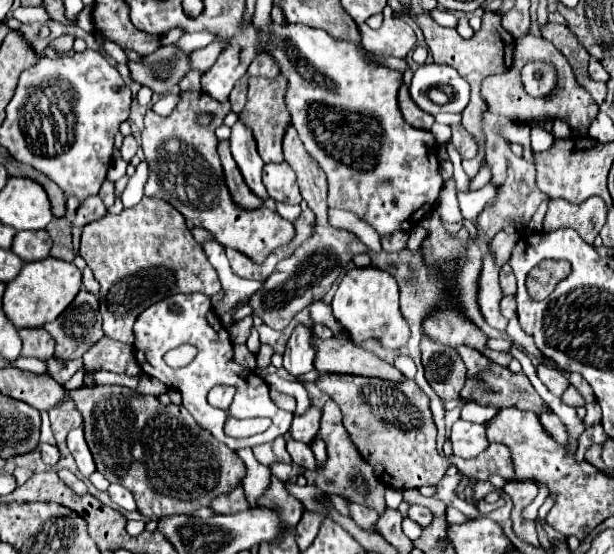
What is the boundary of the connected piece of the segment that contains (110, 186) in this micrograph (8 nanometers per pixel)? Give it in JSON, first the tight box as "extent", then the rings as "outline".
{"extent":[100,181,114,207],"outline":[[[104,181],[102,183],[102,189],[100,189],[100,199],[104,201],[104,205],[106,207],[112,207],[112,203],[114,203],[114,183],[112,181]]]}

